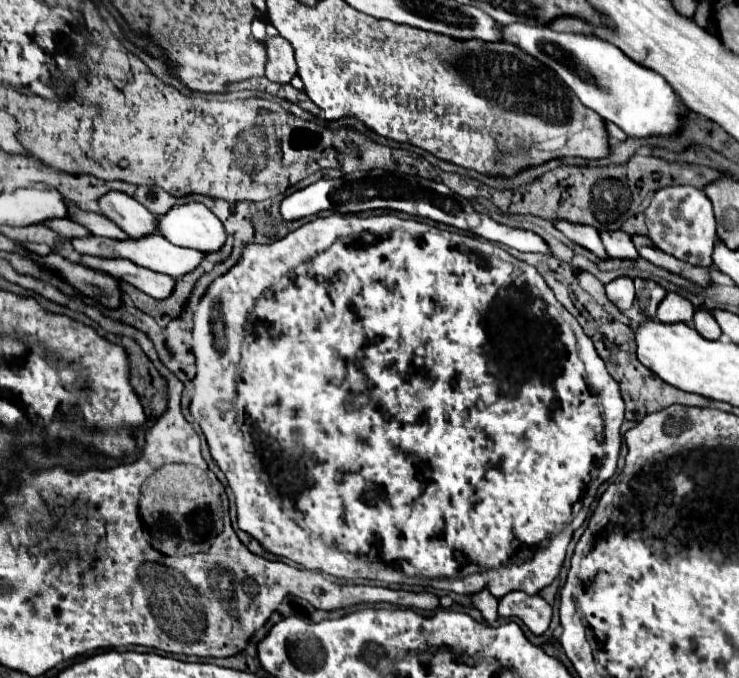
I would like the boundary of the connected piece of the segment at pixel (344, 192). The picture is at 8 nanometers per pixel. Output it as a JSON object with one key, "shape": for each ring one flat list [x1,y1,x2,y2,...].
{"shape":[[370,170,370,172,346,174,336,180,322,178,316,184,310,184,306,188,296,190,294,194,286,196,280,204,280,214,282,214,282,220,286,220,286,222,294,222,304,216,314,216,324,210,332,210,332,212,340,212,340,214,358,214,358,212,368,212,368,210,396,210,396,212,406,212,410,216,430,218,434,222,452,226,462,232,470,232,470,234,486,238,490,242,500,242,500,244,504,244,508,248,516,248,520,252,550,254,546,242,540,236,536,236,534,232,516,230,516,228,494,222,490,216,476,212,466,198,452,194,442,182,424,180,420,176,404,176,400,172]]}

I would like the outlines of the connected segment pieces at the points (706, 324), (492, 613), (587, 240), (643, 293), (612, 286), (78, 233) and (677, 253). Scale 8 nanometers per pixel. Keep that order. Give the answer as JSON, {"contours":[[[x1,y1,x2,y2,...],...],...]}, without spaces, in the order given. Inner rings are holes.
{"contours":[[[696,310,696,314,694,314,694,328,704,338,710,338,710,340,720,340,722,338,722,330,720,330,718,322,714,320,714,316,710,312]],[[484,590,484,592,480,592,480,594,474,594,474,596,472,596,472,606,474,606,478,612,482,612,482,618,484,618,486,624,492,626,492,624,496,622,498,600,492,598,492,596,488,594,488,590]],[[566,220,562,222,556,222,556,228,574,244,590,250,592,254,596,254,600,260,608,260,610,256,606,254,606,248,602,246,602,240,600,240,600,234,598,230,594,230,592,226,574,226]],[[636,278,634,282,636,282,636,308,640,310,640,316,642,318,654,318,658,304,666,296,666,290,660,288,658,284,650,282,650,280]],[[616,278,606,284,606,296,620,310,628,310,634,302,634,282,630,278]],[[50,220,50,222,46,222,46,226,48,228,52,228,54,232,58,232,60,236,64,236,64,238,82,238,82,236,90,236,90,230,86,230,86,228,82,228,78,222,72,222,72,220]],[[666,186,652,196,650,206,644,210,648,236,658,250,688,262,692,266,712,266,712,250,716,238,716,220,712,202,702,190,694,186]]]}

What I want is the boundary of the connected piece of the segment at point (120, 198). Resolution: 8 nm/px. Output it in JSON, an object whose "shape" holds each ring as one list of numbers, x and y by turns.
{"shape":[[108,192,98,200,98,206,100,212,112,222,118,222,118,226,130,238,144,238,146,234,158,234,158,218,128,194]]}

